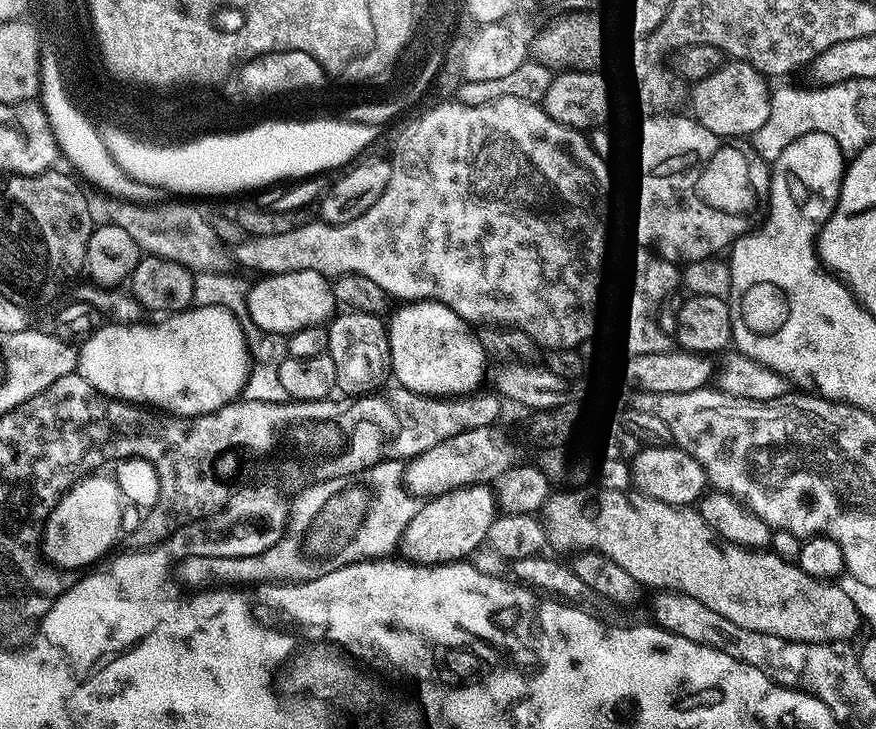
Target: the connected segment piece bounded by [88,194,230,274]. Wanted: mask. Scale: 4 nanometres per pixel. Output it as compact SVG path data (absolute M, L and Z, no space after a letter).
M105 194L88 196L88 209L93 225L117 224L138 242L141 253L158 258L166 258L170 262L178 262L186 266L192 273L227 273L230 256L216 239L213 221L204 220L204 216L192 202L176 202L180 204L156 204L152 202L121 202Z

